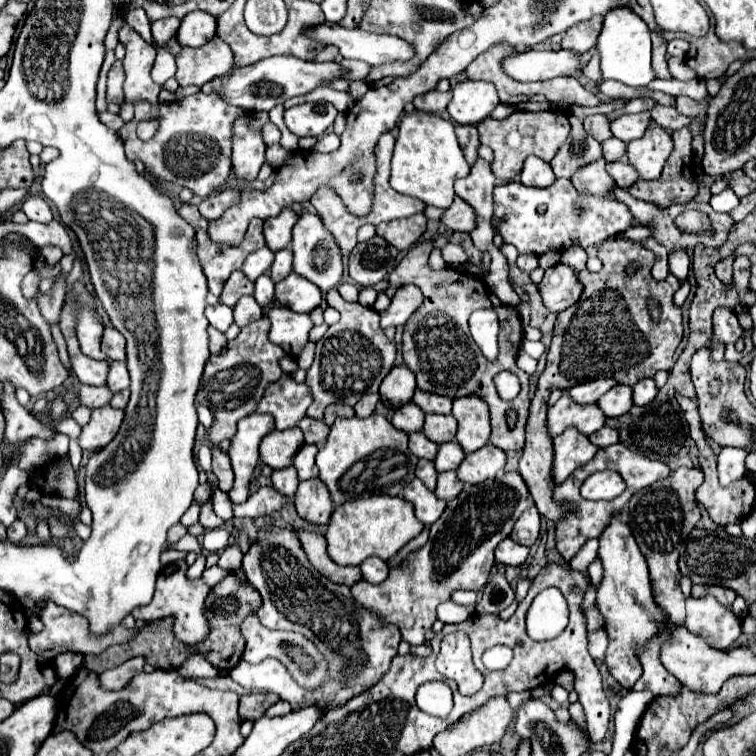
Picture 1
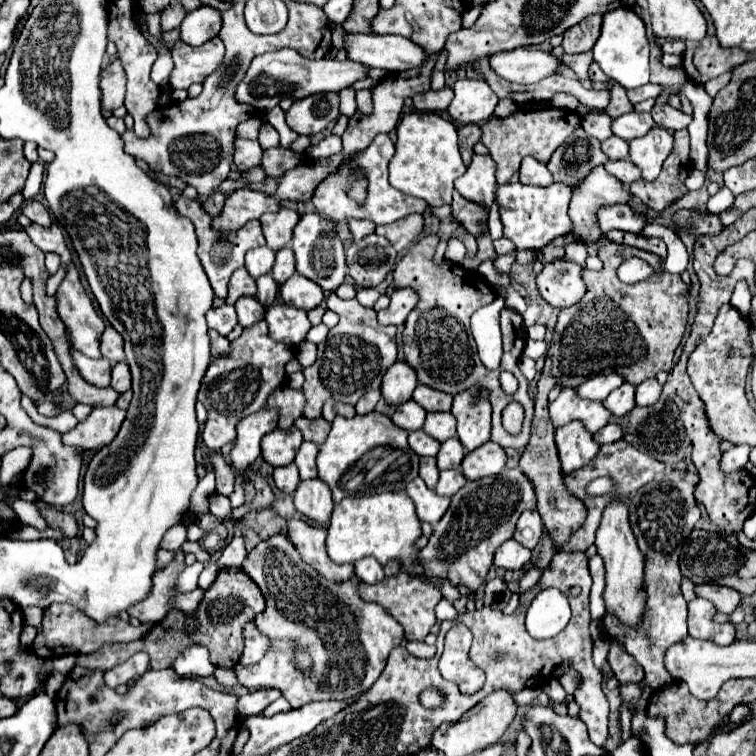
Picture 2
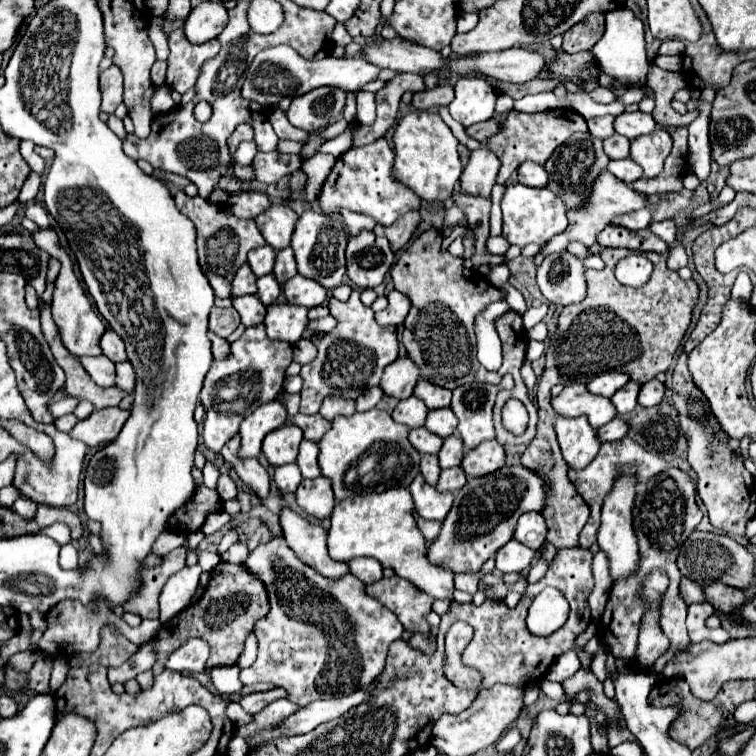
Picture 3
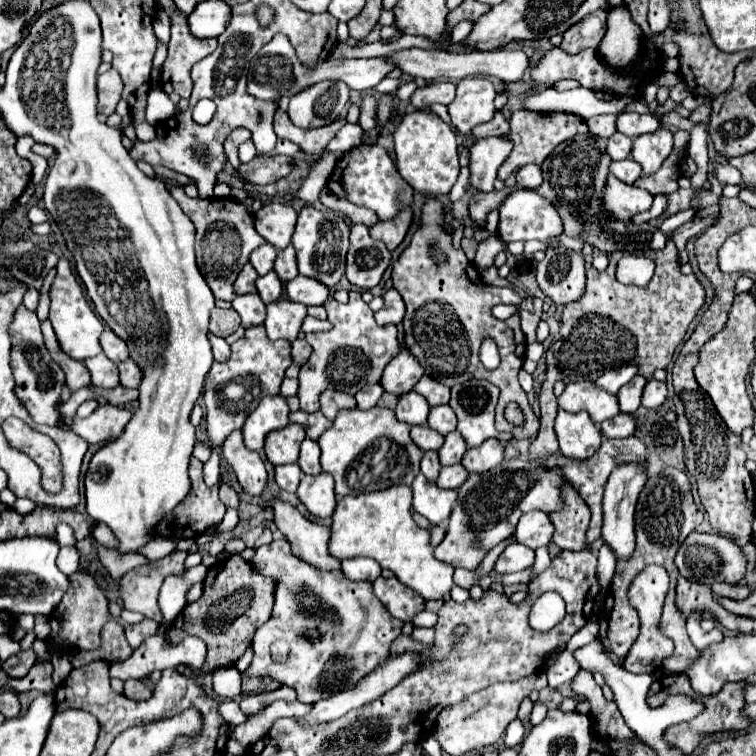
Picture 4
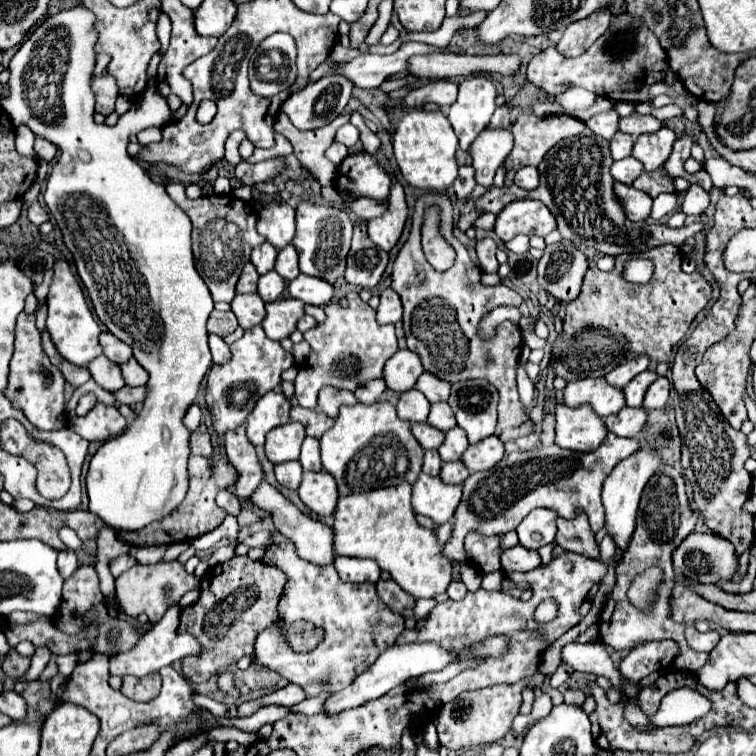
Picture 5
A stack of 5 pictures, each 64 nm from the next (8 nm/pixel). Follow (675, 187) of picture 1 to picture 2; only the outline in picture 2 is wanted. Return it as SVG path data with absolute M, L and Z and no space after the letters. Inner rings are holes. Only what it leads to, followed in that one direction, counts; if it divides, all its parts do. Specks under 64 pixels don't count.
M678 130L674 132L673 137L676 154L670 154L666 158L660 176L652 182L636 180L634 184L630 184L630 194L650 206L654 212L662 212L668 204L676 202L688 192L684 184L690 166L688 130Z

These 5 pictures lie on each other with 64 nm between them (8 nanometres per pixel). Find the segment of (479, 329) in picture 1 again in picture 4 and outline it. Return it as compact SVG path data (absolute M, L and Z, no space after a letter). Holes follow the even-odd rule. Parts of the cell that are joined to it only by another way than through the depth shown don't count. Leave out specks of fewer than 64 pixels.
M498 304L492 308L492 316L501 320L510 318L514 314L518 314L518 309L514 305ZM484 338L482 340L482 346L480 346L480 362L492 370L492 368L498 368L500 366L500 354L498 354L498 346L492 338Z

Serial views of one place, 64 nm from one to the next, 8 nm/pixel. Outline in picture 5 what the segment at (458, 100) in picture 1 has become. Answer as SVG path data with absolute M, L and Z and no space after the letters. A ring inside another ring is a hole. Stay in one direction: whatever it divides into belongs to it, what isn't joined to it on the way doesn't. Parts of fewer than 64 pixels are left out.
M484 76L464 78L458 84L458 100L448 110L448 120L460 140L460 148L468 150L474 138L488 126L494 114L496 86Z

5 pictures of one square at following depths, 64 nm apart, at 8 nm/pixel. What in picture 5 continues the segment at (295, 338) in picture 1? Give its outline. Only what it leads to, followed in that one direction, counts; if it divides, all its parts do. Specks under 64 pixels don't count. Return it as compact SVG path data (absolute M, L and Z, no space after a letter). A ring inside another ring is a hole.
M282 298L266 304L266 312L268 314L262 322L266 336L272 340L284 340L290 338L290 334L296 330L298 320L304 316L304 302L298 302L294 298Z

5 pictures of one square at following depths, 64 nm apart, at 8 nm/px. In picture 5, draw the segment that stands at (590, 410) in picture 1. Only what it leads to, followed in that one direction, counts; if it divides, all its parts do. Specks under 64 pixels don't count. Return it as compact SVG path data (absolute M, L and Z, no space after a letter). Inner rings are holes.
M586 378L566 384L562 404L566 404L568 408L590 404L600 418L606 418L622 410L624 394L622 390L612 388L610 384L604 384L602 378Z

